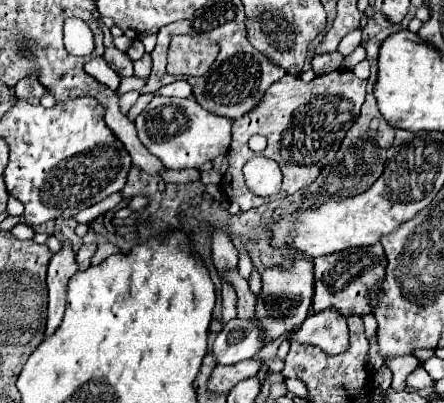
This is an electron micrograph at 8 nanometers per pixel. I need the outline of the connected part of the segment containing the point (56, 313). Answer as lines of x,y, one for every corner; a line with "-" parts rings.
63,247
59,253
53,255
49,269
47,269
47,287
49,287
49,311
47,311
47,329
45,337
51,335
65,313
67,303
67,283
77,273
77,263
69,247

